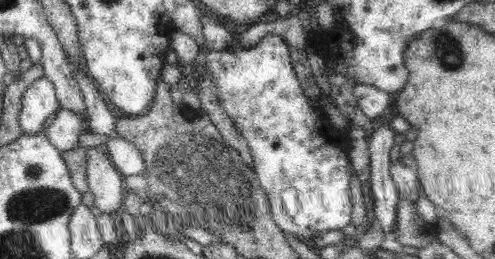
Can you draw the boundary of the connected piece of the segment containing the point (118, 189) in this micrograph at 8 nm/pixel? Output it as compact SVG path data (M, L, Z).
M87 147L87 182L95 205L106 214L116 216L124 200L124 176L97 147Z

